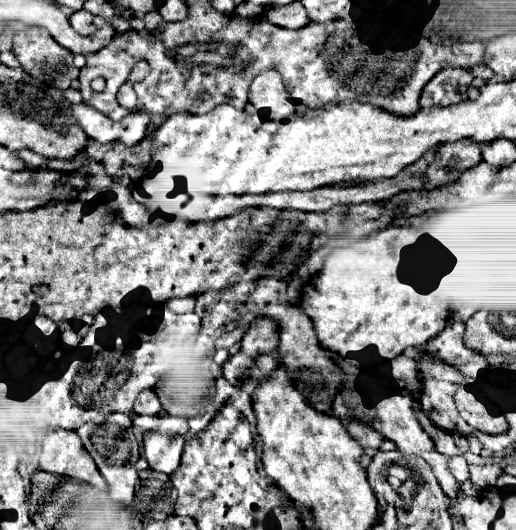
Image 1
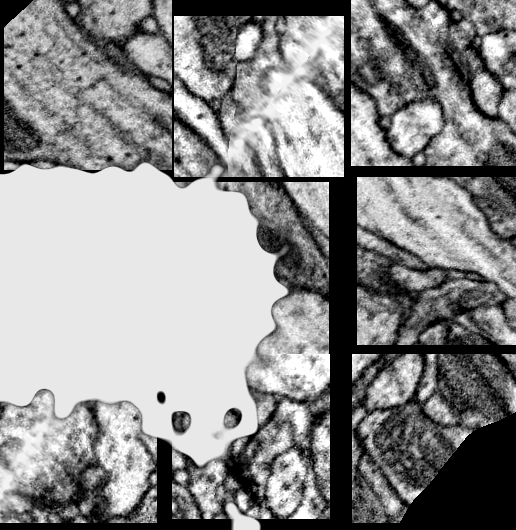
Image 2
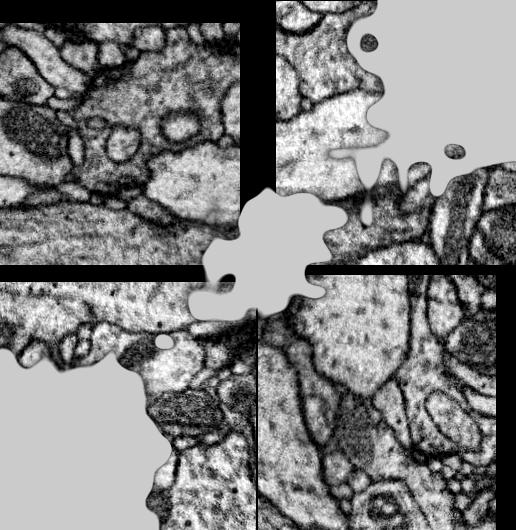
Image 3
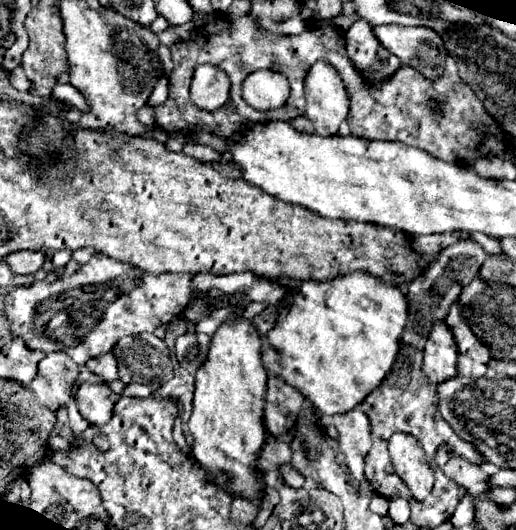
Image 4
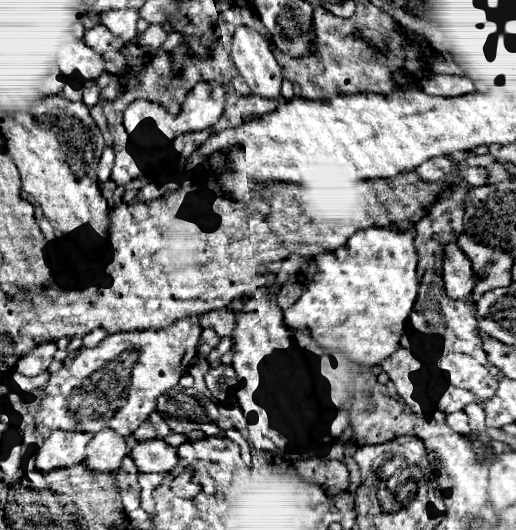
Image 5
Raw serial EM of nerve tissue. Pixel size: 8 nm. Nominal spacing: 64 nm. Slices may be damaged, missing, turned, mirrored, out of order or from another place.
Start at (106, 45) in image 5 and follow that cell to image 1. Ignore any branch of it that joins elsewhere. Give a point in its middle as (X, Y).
(83, 24)

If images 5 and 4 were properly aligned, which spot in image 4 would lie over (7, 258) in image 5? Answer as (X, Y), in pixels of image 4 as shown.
(26, 141)

